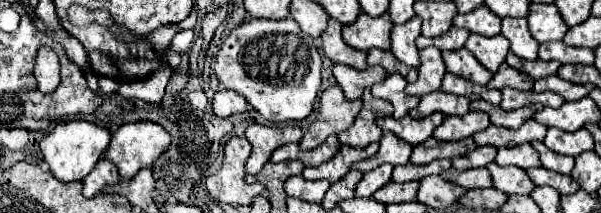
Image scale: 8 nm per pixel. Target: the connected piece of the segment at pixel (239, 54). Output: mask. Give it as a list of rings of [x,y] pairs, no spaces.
[[[250,19],[228,35],[214,63],[218,81],[238,91],[268,121],[302,121],[312,113],[316,93],[320,89],[322,59],[310,35],[304,35],[294,19],[268,21]]]

